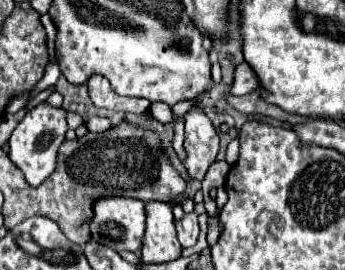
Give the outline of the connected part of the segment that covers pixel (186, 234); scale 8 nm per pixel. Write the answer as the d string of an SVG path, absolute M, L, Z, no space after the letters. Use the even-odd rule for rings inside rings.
M195 213L183 215L183 219L177 221L177 239L181 247L193 247L197 243L197 237L199 237L197 215Z

